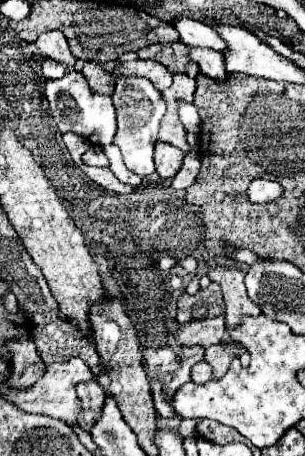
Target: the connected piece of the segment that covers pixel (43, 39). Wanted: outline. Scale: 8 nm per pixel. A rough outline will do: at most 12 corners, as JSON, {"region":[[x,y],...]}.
{"region":[[61,31],[41,33],[35,45],[45,57],[75,71],[71,55]]}

